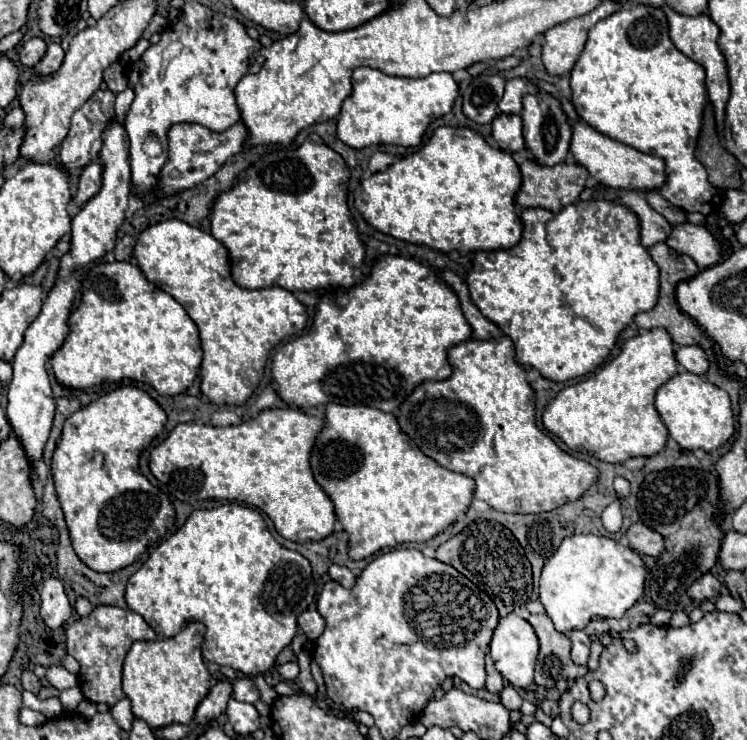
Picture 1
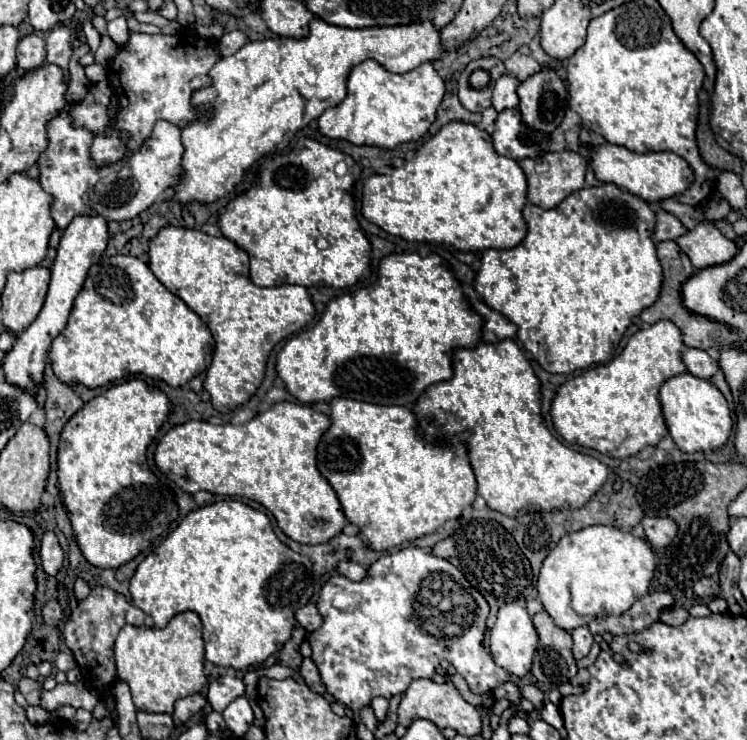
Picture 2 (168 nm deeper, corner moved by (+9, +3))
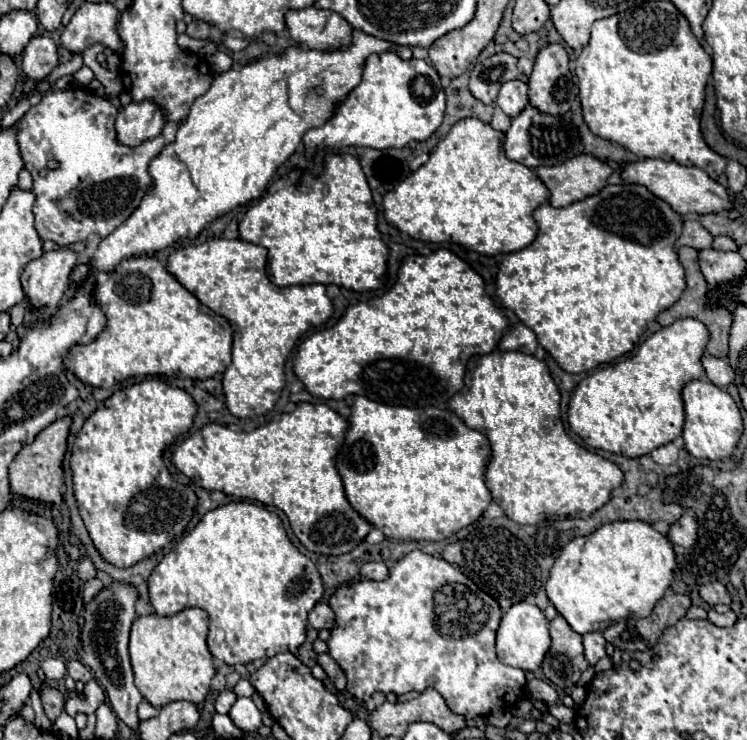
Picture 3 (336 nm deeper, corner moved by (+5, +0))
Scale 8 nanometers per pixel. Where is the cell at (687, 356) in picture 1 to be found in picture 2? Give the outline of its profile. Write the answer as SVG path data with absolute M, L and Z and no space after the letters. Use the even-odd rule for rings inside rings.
M686 349L682 355L688 371L700 379L712 379L712 375L718 371L716 359L712 359L706 351L702 349Z

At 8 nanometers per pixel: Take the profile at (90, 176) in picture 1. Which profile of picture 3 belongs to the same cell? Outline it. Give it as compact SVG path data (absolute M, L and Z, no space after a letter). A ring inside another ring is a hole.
M144 100L128 104L116 118L116 138L120 144L134 148L144 140L152 140L160 134L164 118L158 106Z

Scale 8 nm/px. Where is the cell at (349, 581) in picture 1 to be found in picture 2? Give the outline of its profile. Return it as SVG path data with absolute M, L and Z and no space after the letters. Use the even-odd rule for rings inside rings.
M344 561L344 563L338 563L338 573L352 579L352 581L362 581L368 575L368 569L364 565L360 565L360 563Z

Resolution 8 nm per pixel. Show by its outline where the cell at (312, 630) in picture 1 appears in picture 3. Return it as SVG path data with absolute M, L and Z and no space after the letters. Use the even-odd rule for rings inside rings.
M318 602L308 614L308 624L316 630L322 630L322 628L330 630L334 626L334 610L326 602Z

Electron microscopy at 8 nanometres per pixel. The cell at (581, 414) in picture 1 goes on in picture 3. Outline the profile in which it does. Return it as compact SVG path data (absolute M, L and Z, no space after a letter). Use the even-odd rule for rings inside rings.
M682 318L650 334L638 350L612 366L596 370L578 382L568 404L568 424L590 448L640 458L682 434L682 388L694 378L704 378L700 364L708 330L694 318Z

